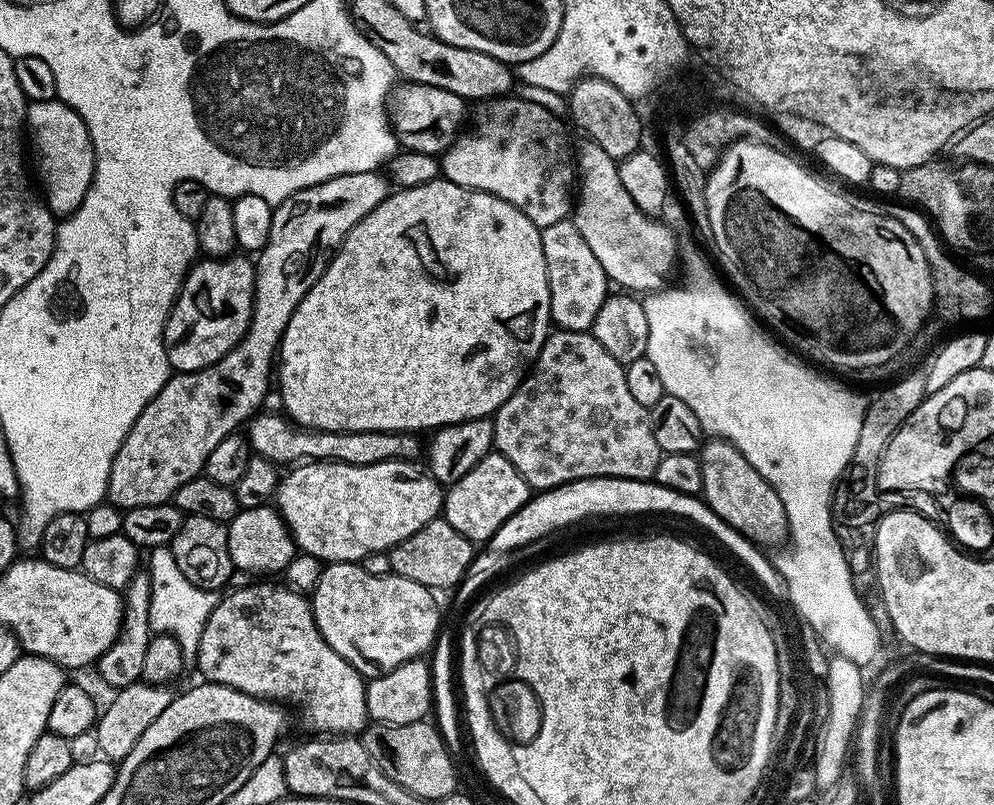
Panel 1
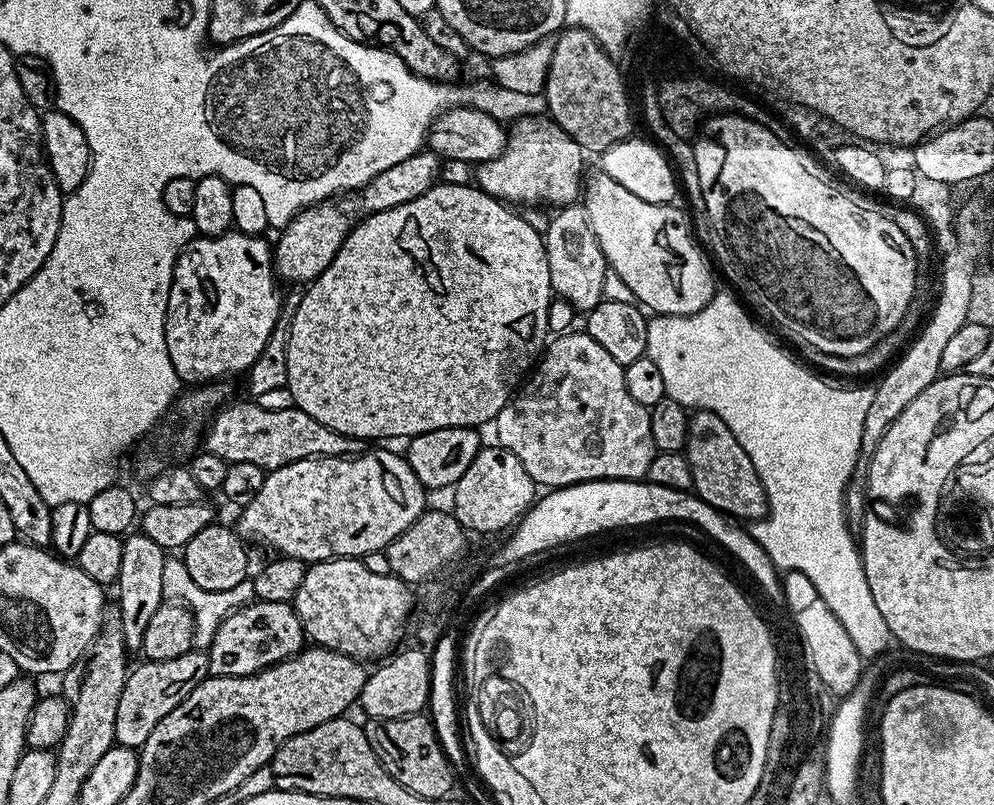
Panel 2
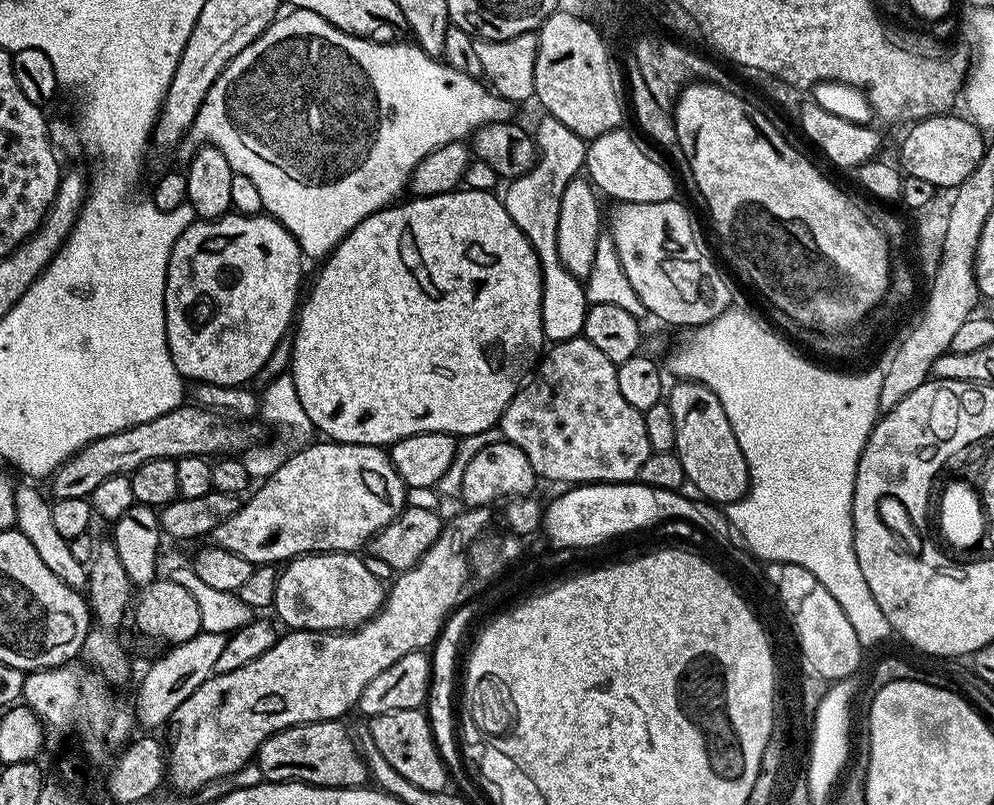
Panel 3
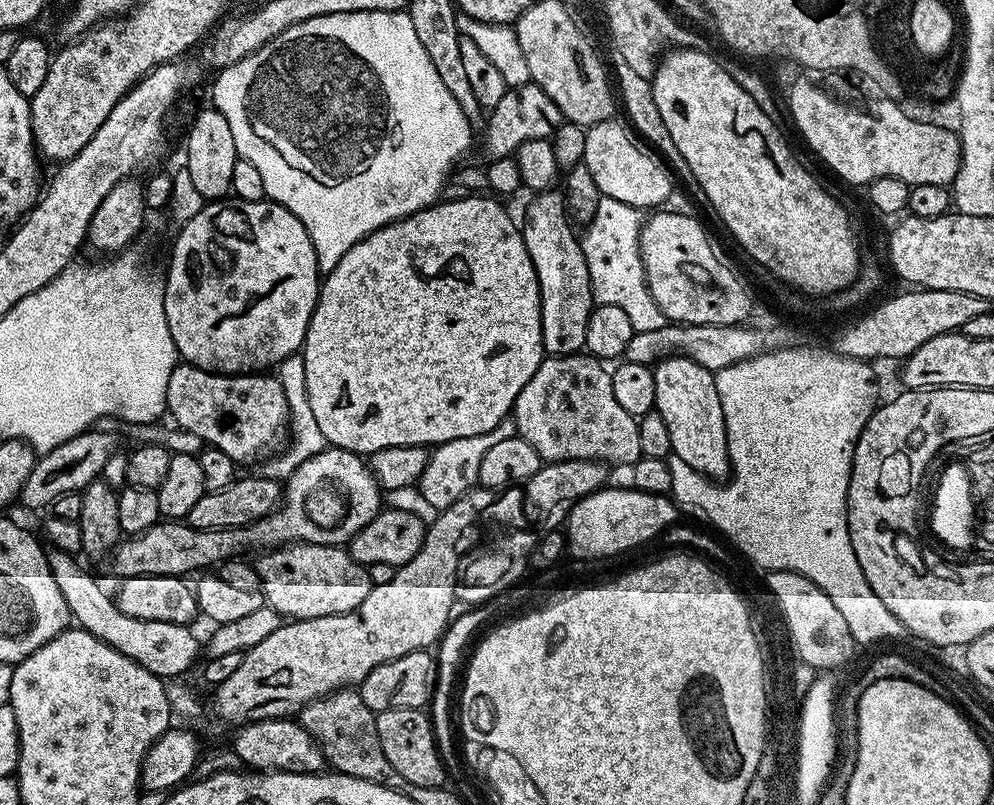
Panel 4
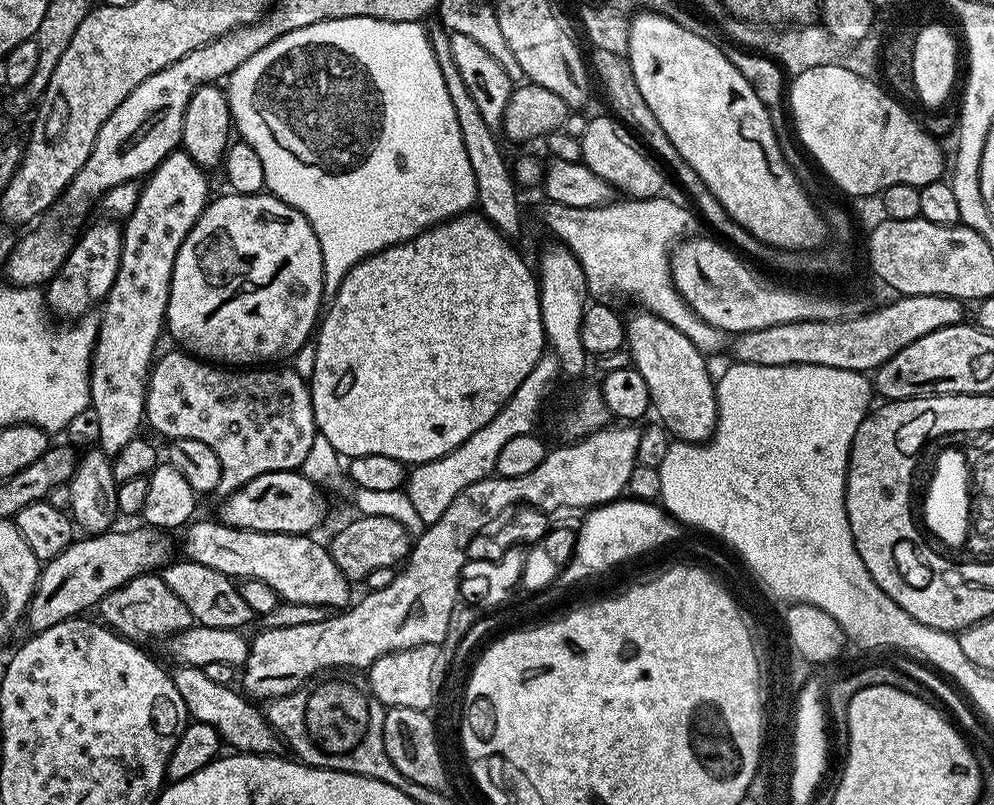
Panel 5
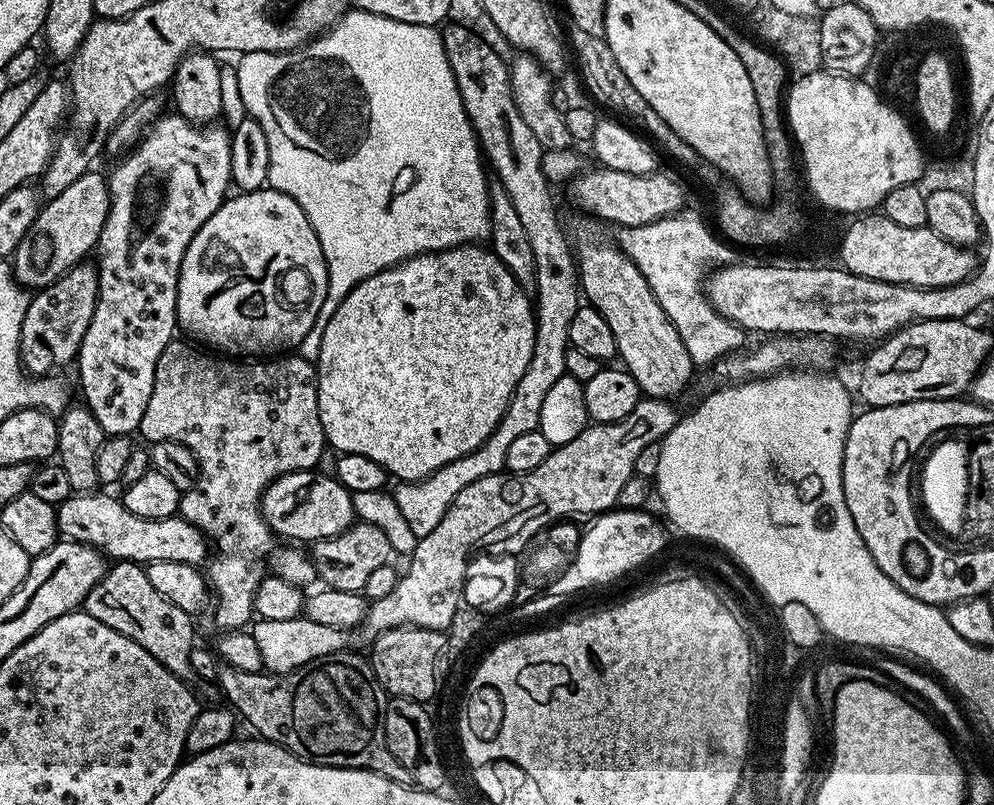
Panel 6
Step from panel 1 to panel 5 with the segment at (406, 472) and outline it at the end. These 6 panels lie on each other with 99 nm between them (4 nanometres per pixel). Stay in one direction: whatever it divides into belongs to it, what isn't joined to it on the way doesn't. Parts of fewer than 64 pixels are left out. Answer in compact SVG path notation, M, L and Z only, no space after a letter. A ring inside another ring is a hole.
M139 526L132 528L129 532L116 532L109 530L99 534L88 534L83 538L73 539L71 546L62 550L58 558L47 561L40 569L40 577L36 583L36 589L32 595L32 601L28 604L26 613L26 624L32 627L33 633L46 630L63 620L71 620L79 617L87 608L95 609L110 590L118 590L126 582L130 582L135 576L155 573L163 569L164 565L173 559L172 540L167 531L158 528Z

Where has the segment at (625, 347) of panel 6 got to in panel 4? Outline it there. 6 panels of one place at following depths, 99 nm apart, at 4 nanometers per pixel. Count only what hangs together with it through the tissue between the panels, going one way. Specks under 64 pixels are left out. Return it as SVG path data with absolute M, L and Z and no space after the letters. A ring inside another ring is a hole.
M672 356L655 365L654 394L654 410L662 414L662 422L666 422L670 433L672 456L686 462L686 466L713 482L727 481L732 471L732 463L728 457L722 398L718 398L714 373L698 366L698 362L690 358Z

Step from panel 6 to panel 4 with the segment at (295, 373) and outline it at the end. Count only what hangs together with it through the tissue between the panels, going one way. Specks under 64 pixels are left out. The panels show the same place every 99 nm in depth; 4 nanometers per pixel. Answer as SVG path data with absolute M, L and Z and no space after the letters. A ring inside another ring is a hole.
M183 362L177 363L174 374L170 374L170 383L166 385L166 412L169 417L172 415L176 419L176 424L182 431L205 440L205 445L222 450L222 454L230 454L230 458L240 466L250 463L251 460L259 461L264 456L263 452L283 432L285 435L289 427L286 393L276 374L223 376Z

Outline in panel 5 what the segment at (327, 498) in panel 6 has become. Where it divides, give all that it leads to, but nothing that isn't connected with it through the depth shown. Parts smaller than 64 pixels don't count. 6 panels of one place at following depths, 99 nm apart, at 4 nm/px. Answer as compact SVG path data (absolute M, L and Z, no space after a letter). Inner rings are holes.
M300 470L258 474L258 478L223 497L224 505L220 508L218 519L221 524L242 530L285 532L295 536L312 534L328 512L328 504L323 495L325 493L317 483Z

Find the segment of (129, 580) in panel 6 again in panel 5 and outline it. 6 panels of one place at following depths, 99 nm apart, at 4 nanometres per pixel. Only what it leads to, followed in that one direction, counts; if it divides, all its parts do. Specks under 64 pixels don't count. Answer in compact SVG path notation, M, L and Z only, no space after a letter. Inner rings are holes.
M145 574L135 576L130 582L118 586L118 590L110 590L98 605L99 619L113 632L133 641L144 642L151 636L167 638L176 632L184 632L191 628L194 621L190 610L186 610L182 598L166 586L163 575ZM177 665L171 671L171 677L184 700L187 715L192 720L206 722L217 728L221 741L228 743L229 740L236 747L233 749L247 749L252 754L276 754L281 751L280 735L269 726L267 715L261 709L259 712L255 708L257 705L241 691L231 685L211 681L202 668L192 665Z

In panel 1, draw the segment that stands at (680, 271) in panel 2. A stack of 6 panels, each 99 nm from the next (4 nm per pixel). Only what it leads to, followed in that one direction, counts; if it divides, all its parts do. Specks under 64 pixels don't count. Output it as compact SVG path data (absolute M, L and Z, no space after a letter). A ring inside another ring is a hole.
M585 139L584 145L578 148L574 156L574 164L578 169L578 195L574 200L574 219L578 226L578 234L582 234L582 238L586 238L586 243L590 245L590 250L594 254L594 258L598 258L598 262L602 262L602 270L608 276L609 281L613 285L621 284L621 289L627 290L632 294L651 294L661 291L665 287L668 275L676 268L676 236L664 224L659 224L659 219L646 215L642 210L638 210L638 206L634 206L634 198L630 198L630 194L626 194L626 186L622 186L622 178L620 177L620 165L614 159L610 158L610 154L606 154L606 150L602 150L602 146L598 146L594 141Z

